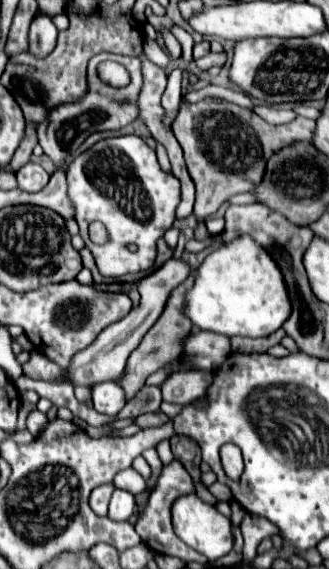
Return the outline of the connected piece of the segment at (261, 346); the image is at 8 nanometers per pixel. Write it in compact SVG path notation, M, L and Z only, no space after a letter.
M280 328L276 334L266 336L266 338L230 338L232 344L232 352L242 352L242 354L250 354L250 352L266 352L270 346L278 344L284 338L284 330Z

